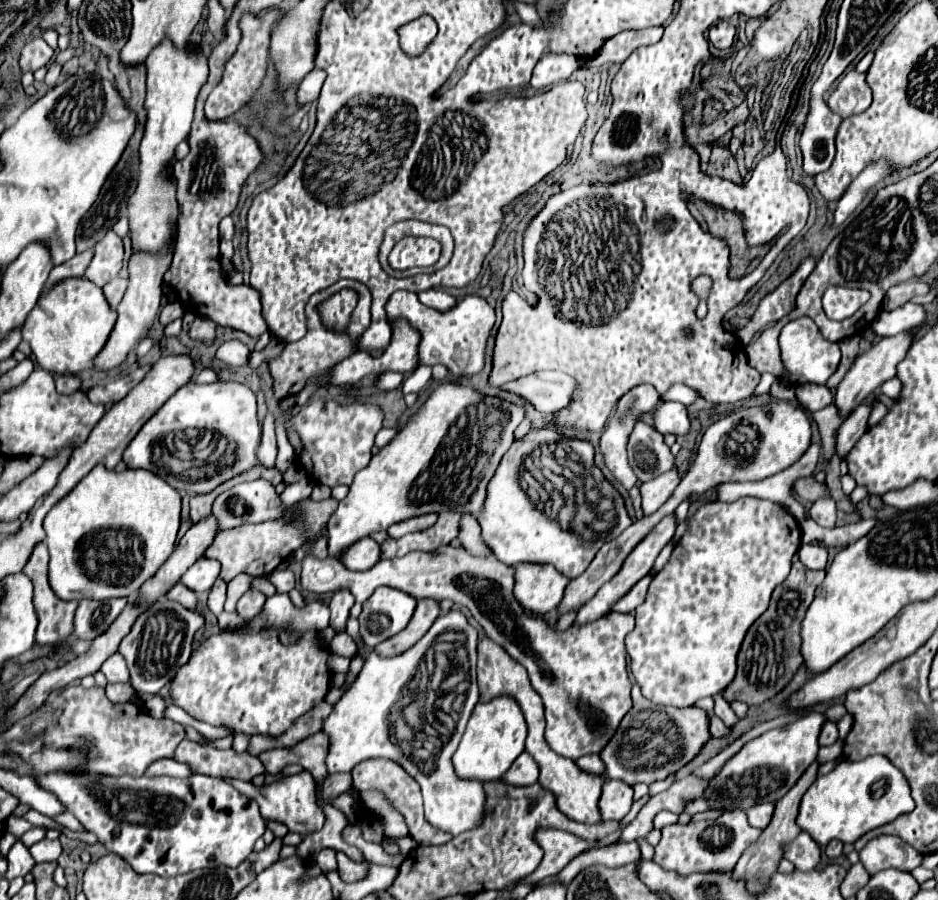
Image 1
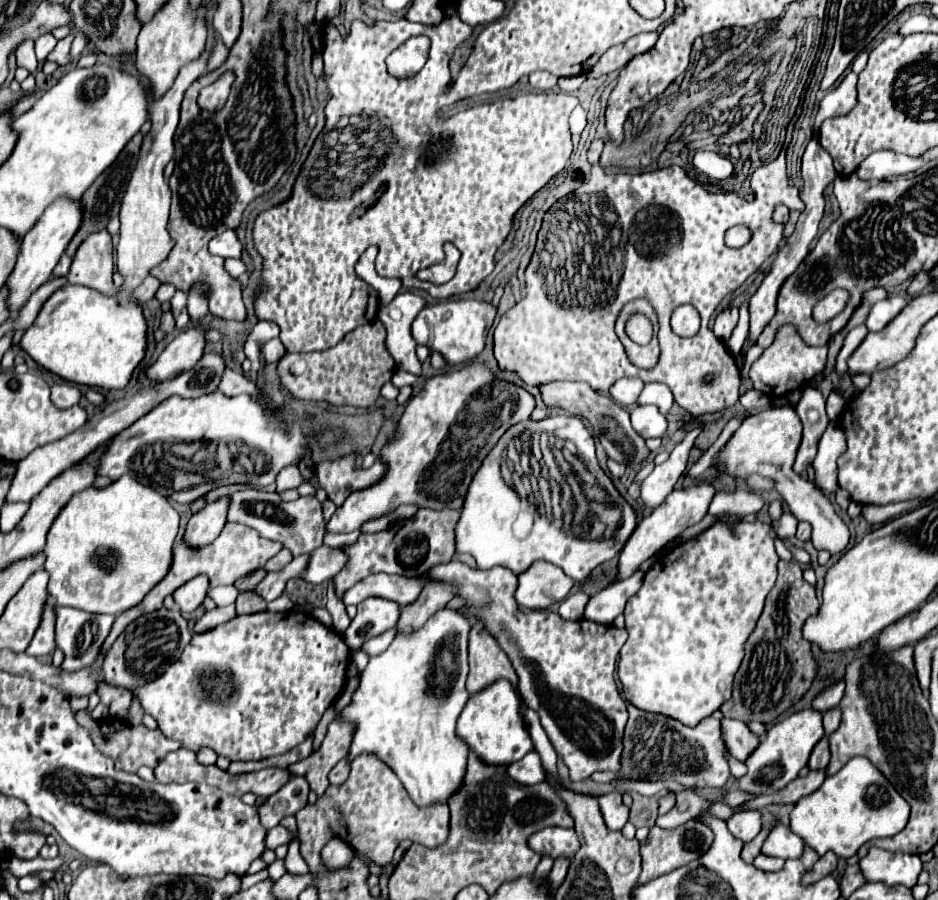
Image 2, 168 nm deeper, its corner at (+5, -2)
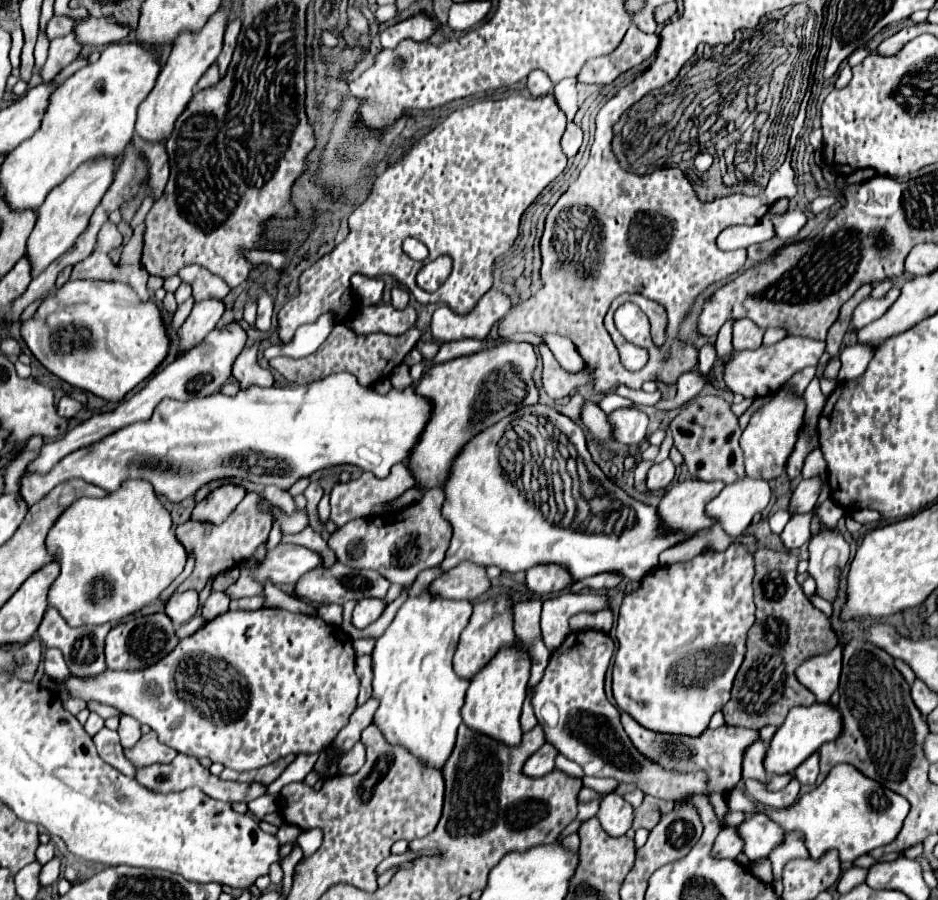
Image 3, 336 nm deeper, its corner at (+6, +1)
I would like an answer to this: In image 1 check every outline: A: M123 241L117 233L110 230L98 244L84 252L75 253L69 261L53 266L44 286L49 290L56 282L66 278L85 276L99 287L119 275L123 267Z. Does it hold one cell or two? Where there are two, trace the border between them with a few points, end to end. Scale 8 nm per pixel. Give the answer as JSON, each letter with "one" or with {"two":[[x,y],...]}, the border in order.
{"A":{"two":[[93,248],[93,256],[83,272],[84,275]]}}

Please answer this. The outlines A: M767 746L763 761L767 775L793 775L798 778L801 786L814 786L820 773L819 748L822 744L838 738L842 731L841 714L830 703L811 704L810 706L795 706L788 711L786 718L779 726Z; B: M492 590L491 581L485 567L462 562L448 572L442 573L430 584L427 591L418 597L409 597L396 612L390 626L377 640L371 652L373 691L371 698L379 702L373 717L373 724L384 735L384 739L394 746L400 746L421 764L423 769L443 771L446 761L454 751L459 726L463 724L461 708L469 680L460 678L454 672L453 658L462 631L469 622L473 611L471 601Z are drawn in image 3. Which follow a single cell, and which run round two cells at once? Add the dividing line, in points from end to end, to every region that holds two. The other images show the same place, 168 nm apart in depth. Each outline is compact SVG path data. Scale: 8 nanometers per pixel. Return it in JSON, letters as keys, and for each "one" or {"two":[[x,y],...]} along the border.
{"A":{"two":[[818,751],[814,751],[793,774]]},"B":{"two":[[427,591],[433,596],[440,595],[445,598],[468,599],[470,601]]}}

